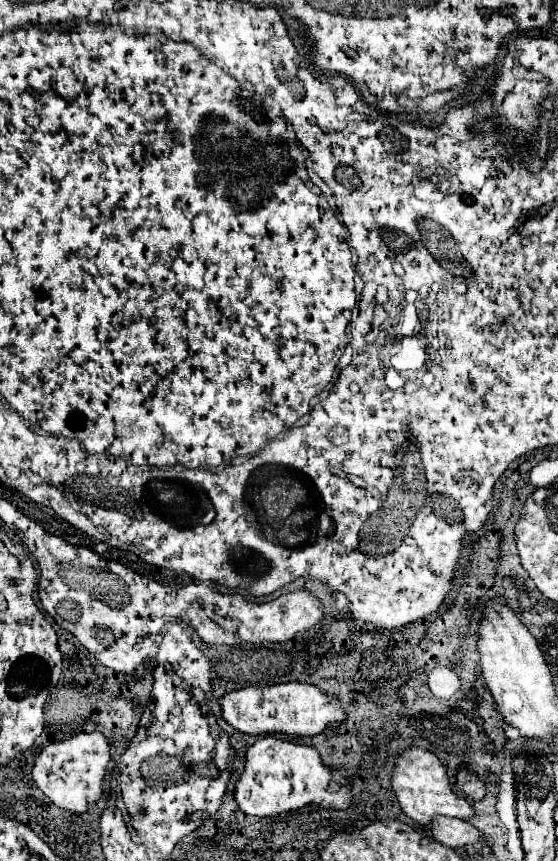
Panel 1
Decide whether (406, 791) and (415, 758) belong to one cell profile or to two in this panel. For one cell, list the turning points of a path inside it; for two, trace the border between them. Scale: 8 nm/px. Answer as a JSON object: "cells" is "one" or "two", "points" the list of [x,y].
{"cells":"one","points":[[406,793],[414,797]]}

